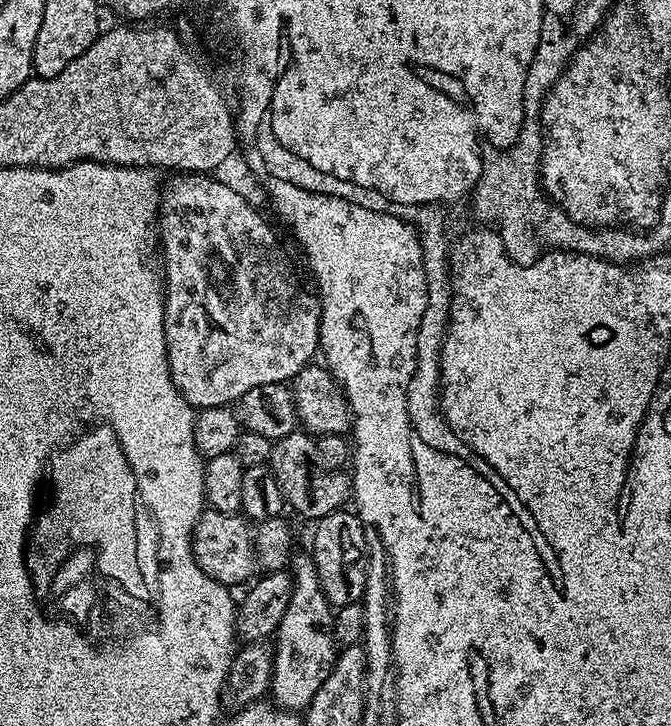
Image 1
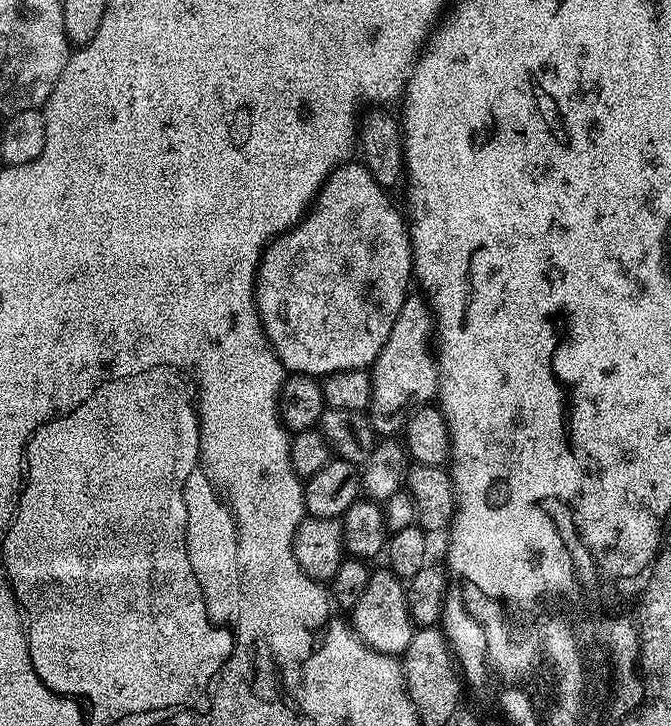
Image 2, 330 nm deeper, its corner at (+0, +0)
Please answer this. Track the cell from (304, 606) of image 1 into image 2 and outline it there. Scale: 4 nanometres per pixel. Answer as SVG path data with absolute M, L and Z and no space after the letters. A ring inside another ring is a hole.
M387 567L369 571L366 590L362 590L362 598L358 598L356 607L351 609L350 627L358 639L375 652L387 656L403 657L406 646L410 646L410 638L414 631L411 613L407 608L405 585Z

